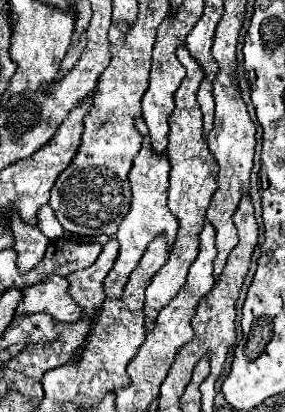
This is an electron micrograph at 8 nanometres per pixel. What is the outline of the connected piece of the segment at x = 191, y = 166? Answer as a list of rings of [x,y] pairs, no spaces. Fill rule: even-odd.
[[[186,44],[176,50],[178,62],[186,68],[186,78],[182,80],[182,86],[174,94],[176,108],[170,116],[170,144],[168,144],[168,160],[172,164],[170,170],[170,190],[168,190],[168,206],[172,214],[178,218],[178,234],[174,242],[174,250],[170,260],[166,262],[164,268],[156,272],[152,278],[152,284],[146,288],[146,328],[152,328],[156,312],[164,308],[176,292],[184,286],[188,268],[196,260],[198,254],[198,234],[202,232],[204,226],[204,214],[210,204],[210,198],[216,192],[216,176],[218,176],[218,162],[212,158],[212,152],[208,150],[204,130],[202,130],[202,110],[196,100],[196,90],[200,88],[200,82],[204,80],[204,70],[202,66],[188,54]]]

